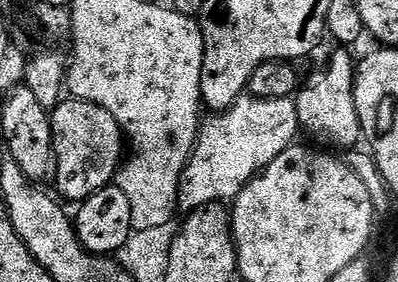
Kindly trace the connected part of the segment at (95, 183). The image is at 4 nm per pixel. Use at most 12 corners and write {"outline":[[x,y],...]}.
{"outline":[[88,101],[50,110],[60,198],[80,203],[116,180],[117,119]]}

